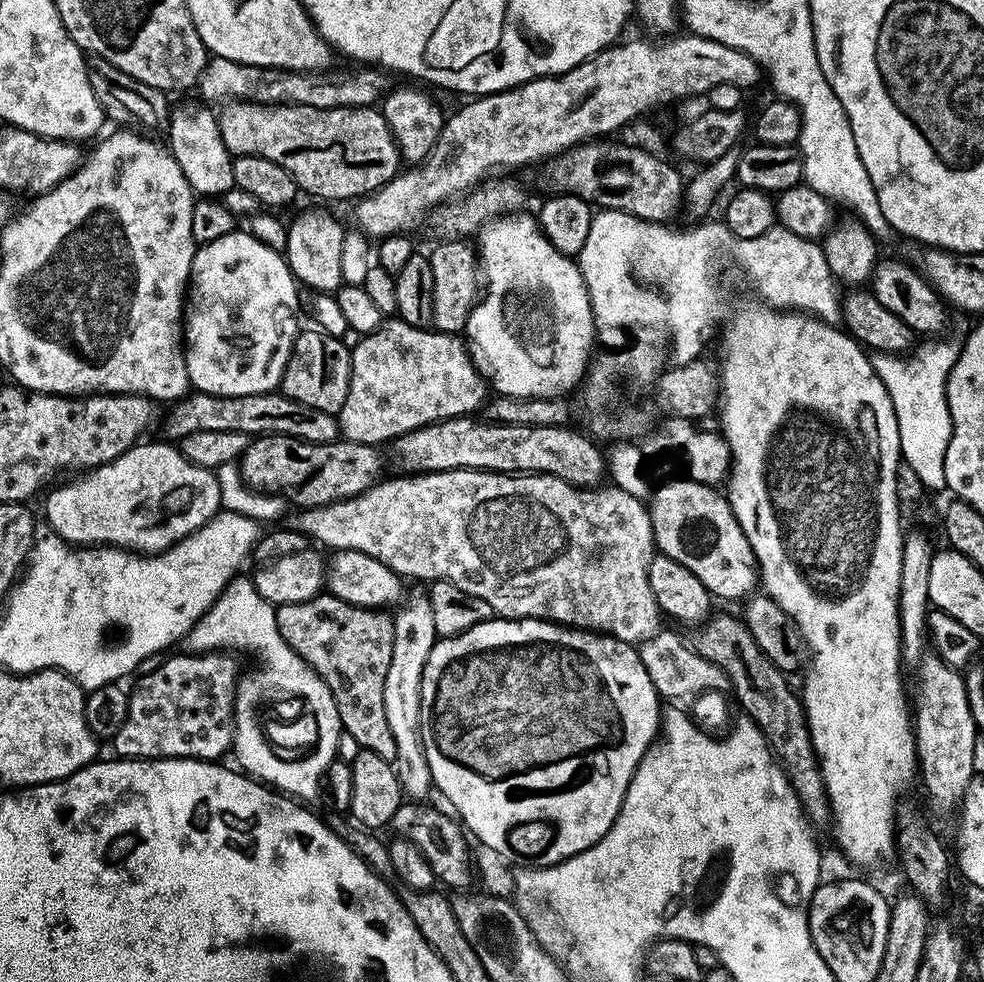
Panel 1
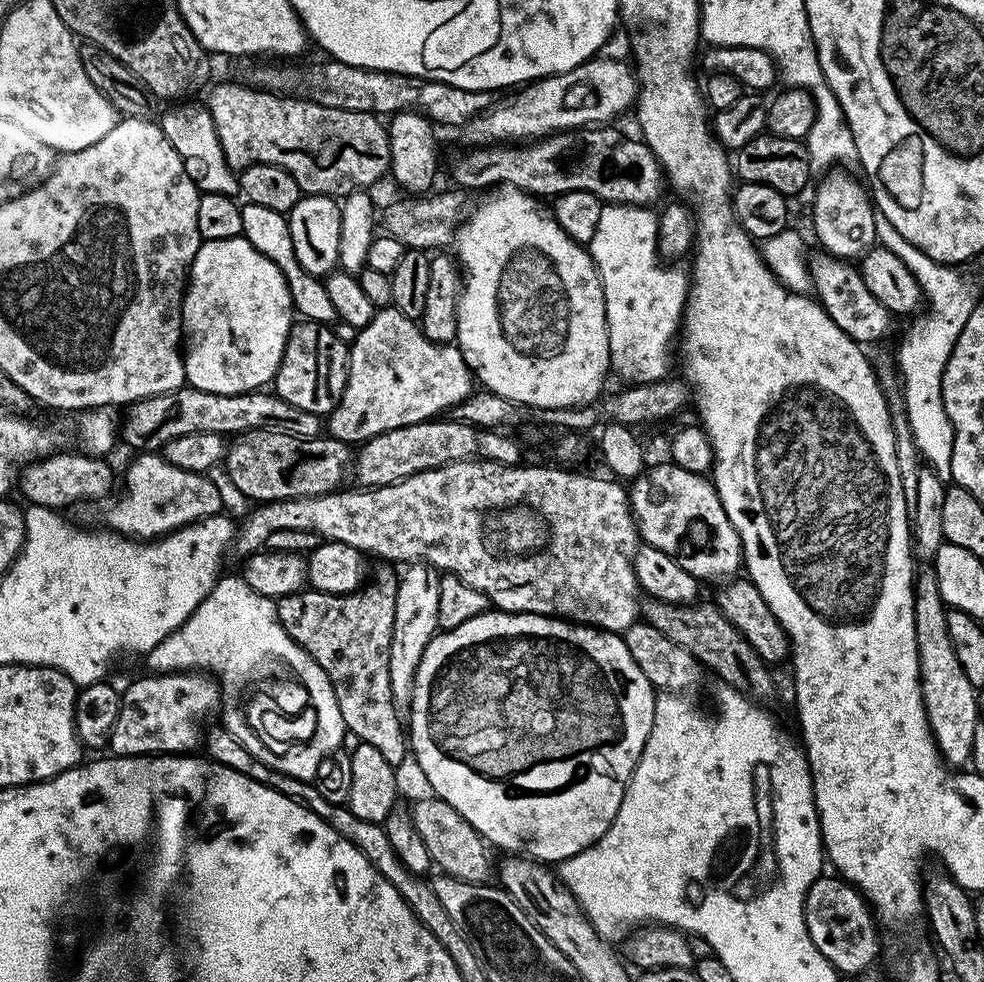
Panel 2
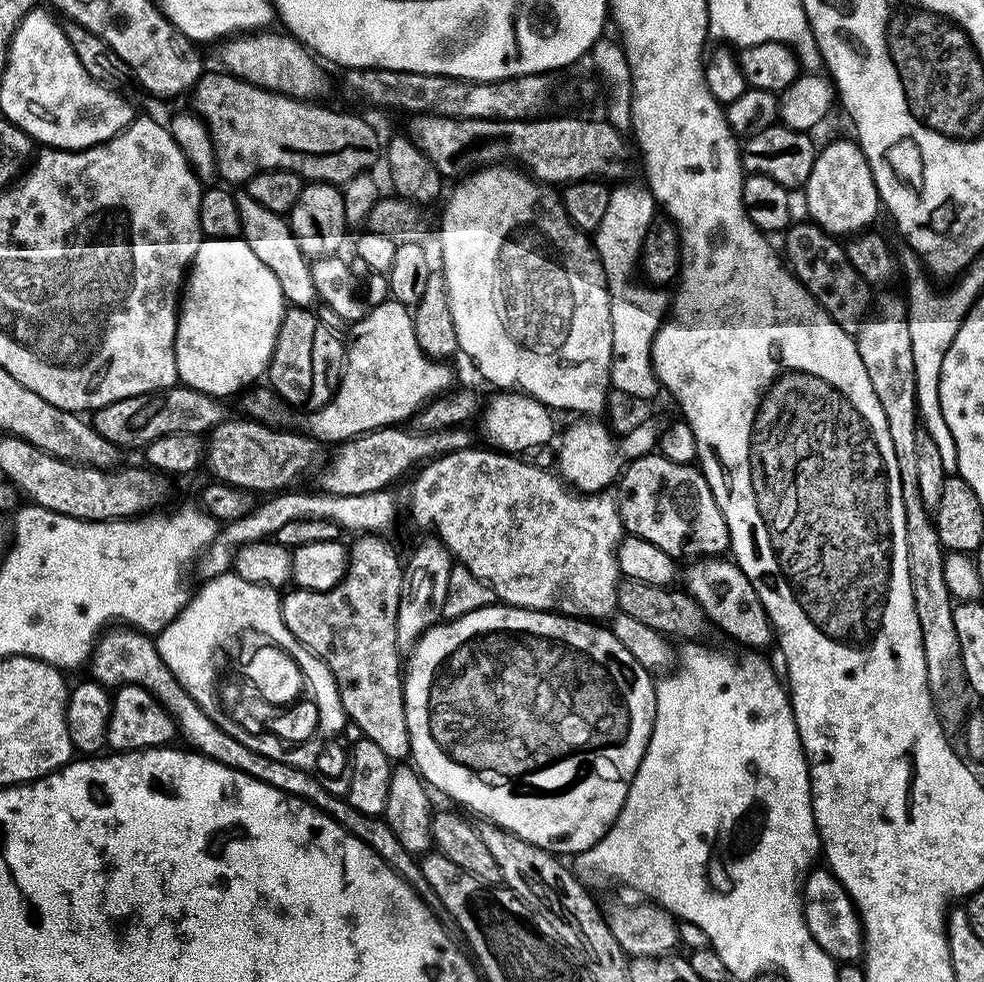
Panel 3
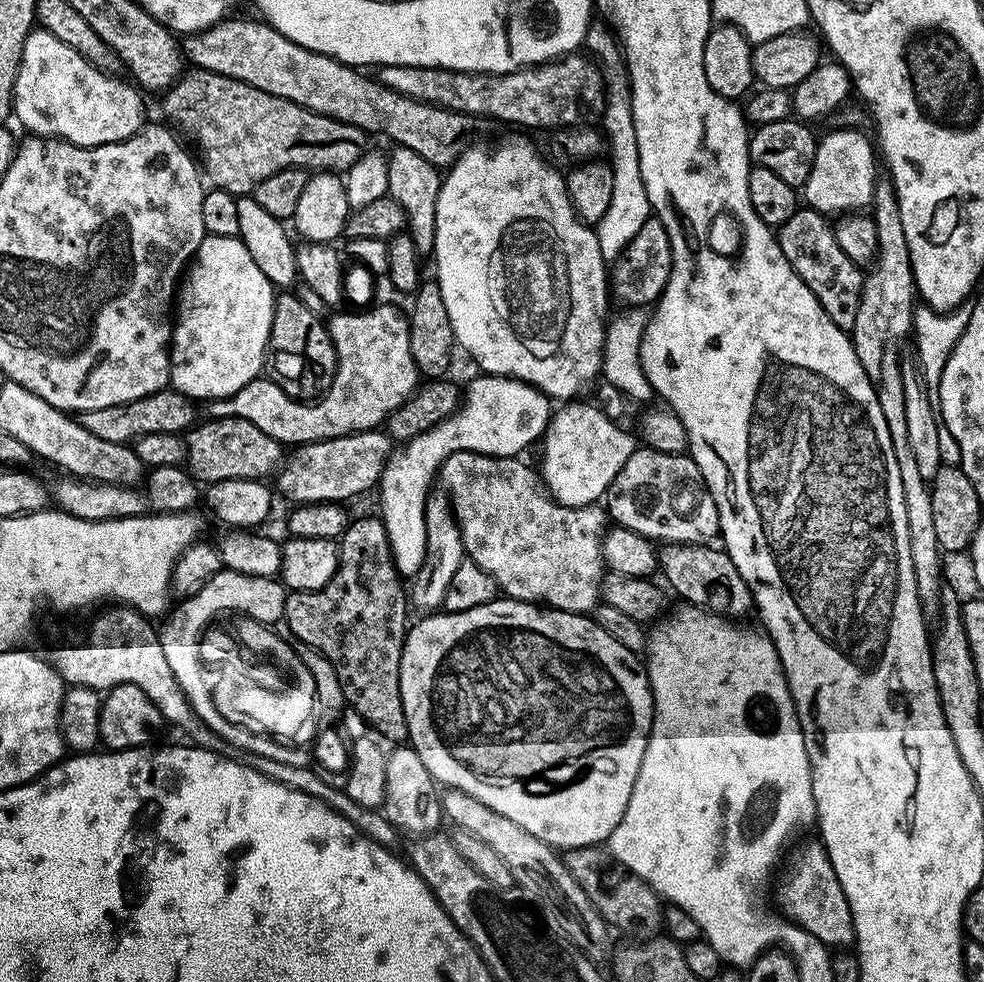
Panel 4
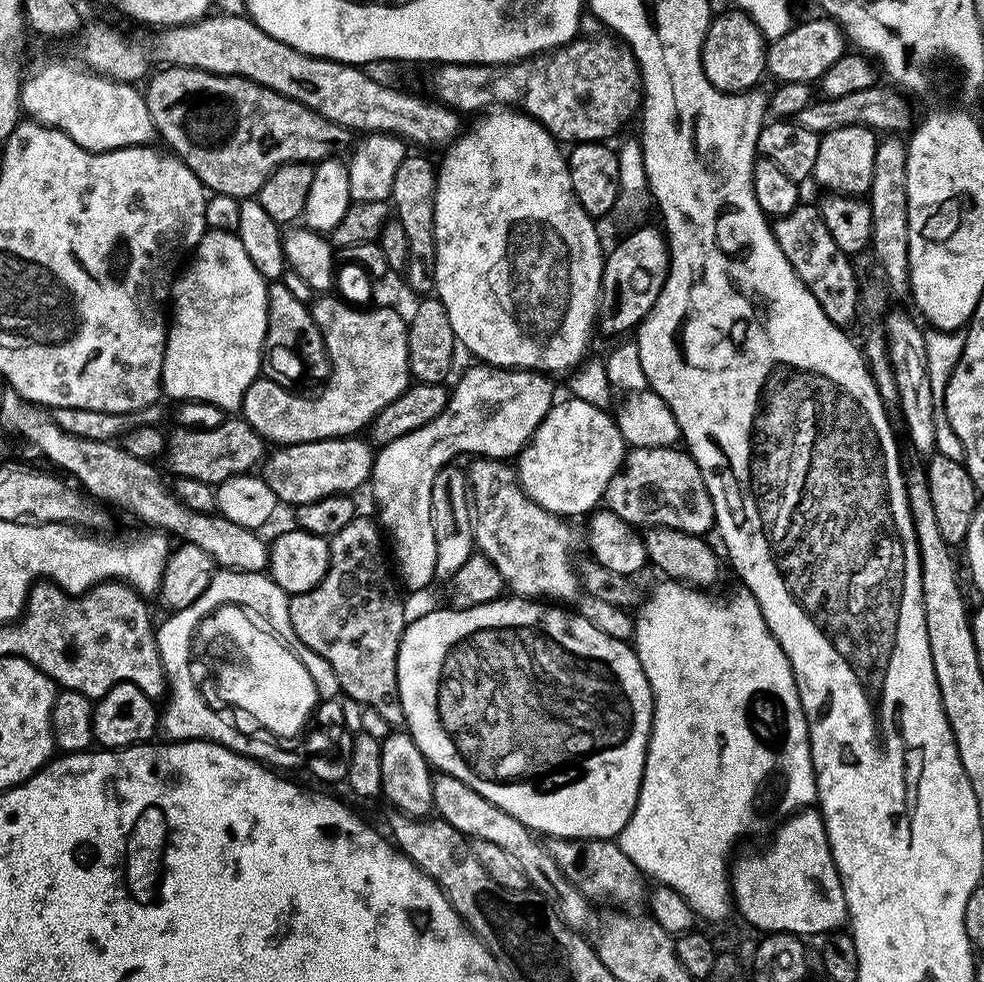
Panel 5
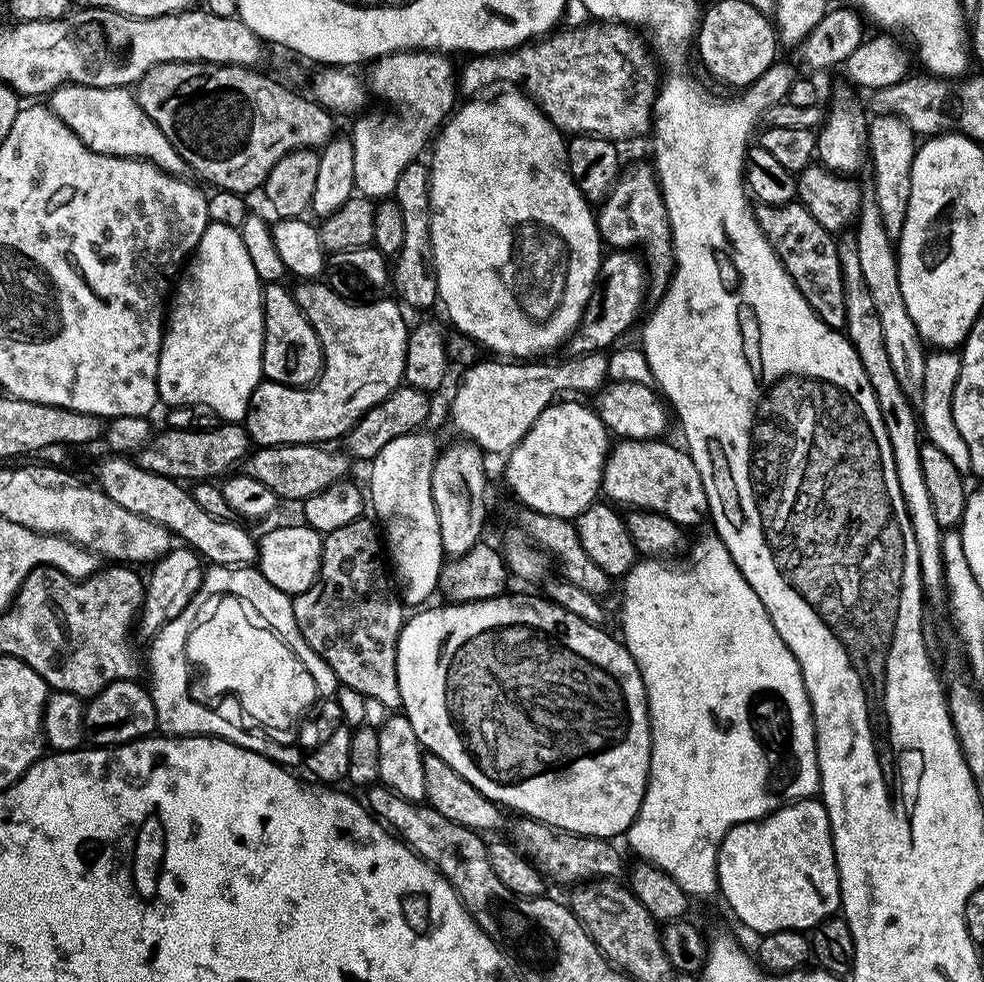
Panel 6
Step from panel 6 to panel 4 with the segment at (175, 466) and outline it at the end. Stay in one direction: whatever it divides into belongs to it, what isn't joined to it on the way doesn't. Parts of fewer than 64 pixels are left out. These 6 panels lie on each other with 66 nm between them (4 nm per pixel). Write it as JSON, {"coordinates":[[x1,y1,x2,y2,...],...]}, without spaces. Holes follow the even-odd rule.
{"coordinates":[[234,414,227,415,221,420,197,423,187,433,186,467,189,473,205,485,217,484,223,480,267,481,282,463,282,445,270,438,270,434,258,430,254,422,246,422,246,418,238,418]]}

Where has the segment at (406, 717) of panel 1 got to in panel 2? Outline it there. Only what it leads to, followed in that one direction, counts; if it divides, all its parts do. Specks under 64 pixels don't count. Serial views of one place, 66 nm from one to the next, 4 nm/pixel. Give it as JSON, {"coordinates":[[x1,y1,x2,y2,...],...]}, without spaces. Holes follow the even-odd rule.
{"coordinates":[[412,562,399,577,394,602,394,630,390,638,390,690,397,712,404,714,412,706,412,687,418,662,426,646,438,631,438,586,441,573,430,564]]}

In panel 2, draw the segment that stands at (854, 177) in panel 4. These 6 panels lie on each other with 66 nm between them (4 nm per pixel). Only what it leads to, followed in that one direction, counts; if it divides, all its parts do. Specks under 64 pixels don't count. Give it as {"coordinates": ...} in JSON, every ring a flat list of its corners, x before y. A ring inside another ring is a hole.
{"coordinates":[[840,166,825,171,819,180,816,197,812,200,812,228,816,231,817,242,820,243,817,245,840,260,859,261,877,243,878,213,869,189,863,183,860,185,848,170]]}

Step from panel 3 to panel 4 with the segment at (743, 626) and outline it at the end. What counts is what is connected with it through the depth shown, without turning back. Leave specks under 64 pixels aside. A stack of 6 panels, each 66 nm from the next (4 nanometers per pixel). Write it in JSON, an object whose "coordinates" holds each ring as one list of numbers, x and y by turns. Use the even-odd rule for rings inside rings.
{"coordinates":[[664,544,658,552,658,568,668,579,667,587,672,587,683,603,725,618,737,618,753,611,750,586,746,586,742,574,738,574,738,566,734,566,723,547,712,544]]}

